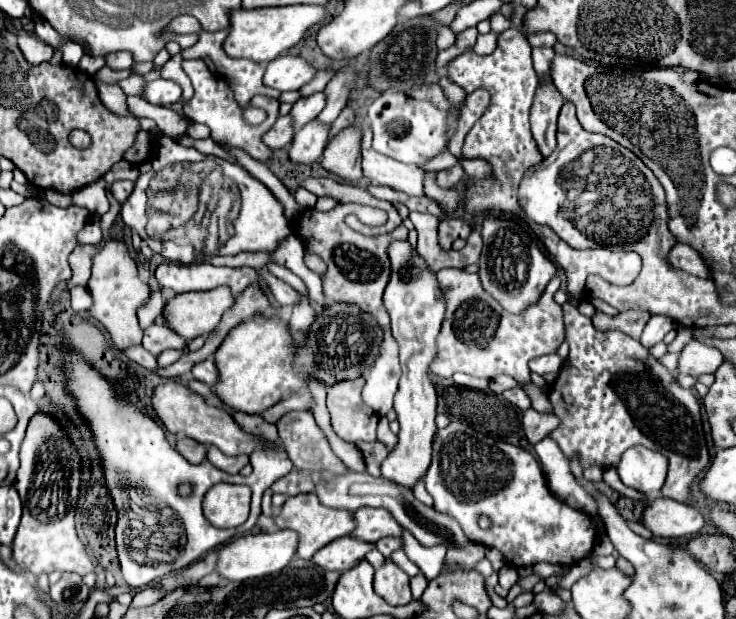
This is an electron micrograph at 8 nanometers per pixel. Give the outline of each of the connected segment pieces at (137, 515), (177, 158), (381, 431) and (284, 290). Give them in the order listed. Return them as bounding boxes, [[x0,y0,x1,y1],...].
[[60,342,294,588],[152,140,206,172],[377,416,397,450],[258,272,300,306]]

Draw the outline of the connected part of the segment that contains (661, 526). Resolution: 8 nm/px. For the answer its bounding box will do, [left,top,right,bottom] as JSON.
[640,498,704,538]

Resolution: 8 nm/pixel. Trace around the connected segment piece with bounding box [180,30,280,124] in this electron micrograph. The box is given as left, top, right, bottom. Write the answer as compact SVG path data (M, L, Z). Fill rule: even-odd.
M222 30L222 32L202 32L200 38L198 38L198 42L196 42L192 48L182 50L180 54L182 54L182 58L198 58L198 60L204 60L204 62L208 64L208 68L210 68L212 74L218 74L218 76L222 76L222 78L232 80L232 92L234 92L238 104L244 108L244 118L246 118L250 124L260 124L260 110L248 106L248 102L250 102L252 96L256 96L256 94L270 96L270 98L278 98L280 92L262 84L264 68L262 68L260 64L256 64L256 62L252 62L252 60L244 60L244 58L240 58L240 60L228 58L228 56L224 54L224 48L222 48L224 38L226 38L226 30Z

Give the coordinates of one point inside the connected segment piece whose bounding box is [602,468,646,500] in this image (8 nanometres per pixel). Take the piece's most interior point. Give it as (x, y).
(610, 476)

